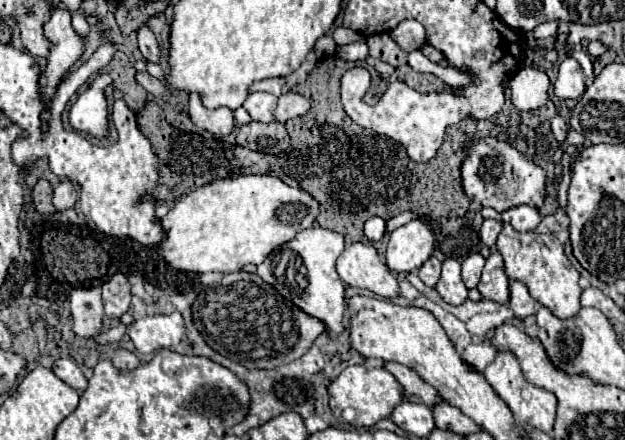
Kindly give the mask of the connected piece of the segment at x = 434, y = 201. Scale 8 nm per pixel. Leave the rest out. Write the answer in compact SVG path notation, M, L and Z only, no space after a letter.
M336 54L327 56L317 62L305 84L292 89L309 99L311 108L305 116L289 120L289 124L293 124L293 144L277 156L257 154L239 144L229 144L217 138L205 140L199 134L181 132L167 124L163 108L157 102L147 102L143 110L137 112L137 124L151 142L159 160L159 182L145 200L175 202L195 188L215 180L245 174L269 174L289 186L309 192L321 208L317 224L343 234L347 244L369 242L363 234L363 224L373 216L387 220L405 210L415 212L419 218L429 216L435 220L465 216L471 198L467 198L461 188L459 168L465 156L465 144L475 138L475 120L465 118L451 126L451 132L445 134L437 156L425 164L415 162L407 156L401 144L363 130L345 114L341 106L340 79L351 66L353 64L337 58Z

